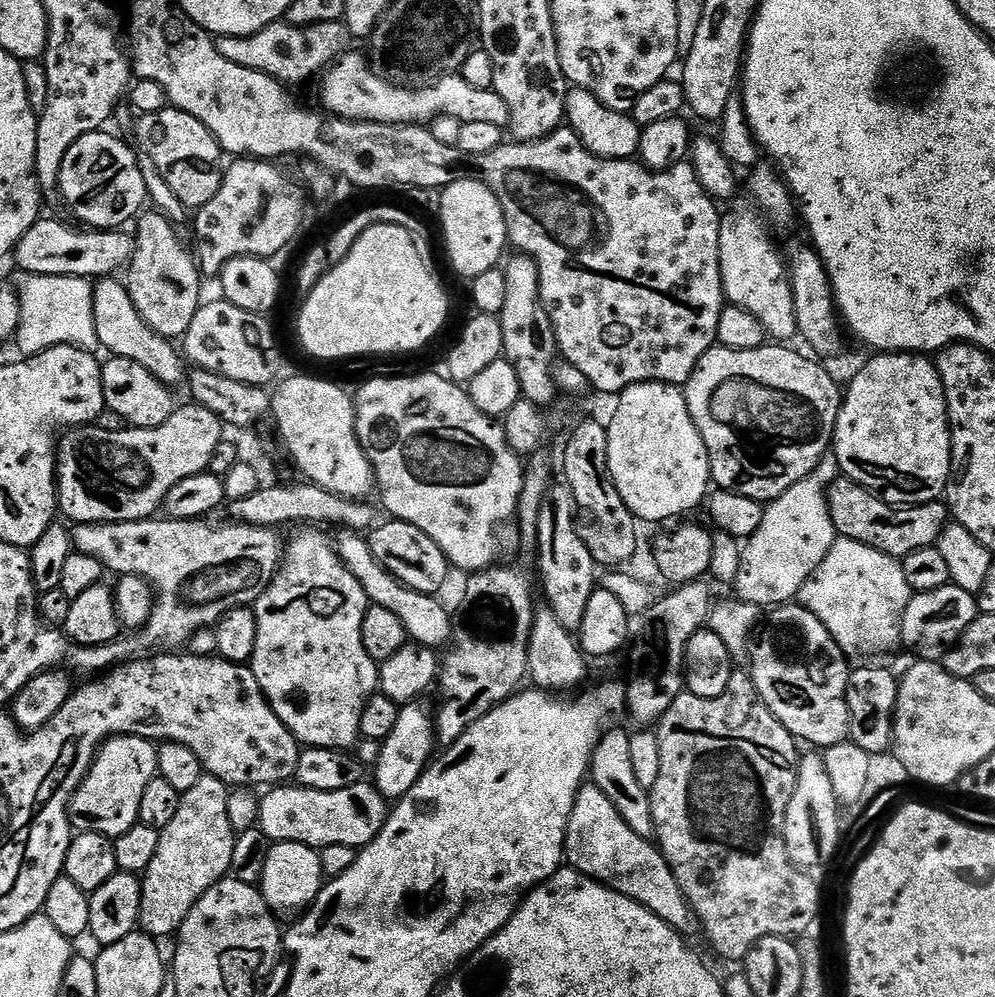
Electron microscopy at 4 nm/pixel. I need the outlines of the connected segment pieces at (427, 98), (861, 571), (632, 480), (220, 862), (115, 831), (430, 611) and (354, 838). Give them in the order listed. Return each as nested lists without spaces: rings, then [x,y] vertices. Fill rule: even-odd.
[[[355,50],[340,57],[323,73],[324,85],[320,88],[320,100],[325,113],[339,116],[341,120],[369,120],[379,124],[420,124],[431,122],[438,116],[453,116],[460,124],[486,122],[504,128],[508,123],[508,107],[498,93],[491,88],[478,90],[470,86],[463,75],[443,76],[433,84],[419,90],[395,86],[376,75],[369,57]]]
[[[838,538],[830,546],[826,558],[822,558],[822,562],[814,570],[812,577],[800,587],[798,600],[806,610],[816,615],[822,626],[826,626],[845,657],[853,658],[852,656],[880,656],[883,652],[890,651],[895,644],[901,643],[900,620],[913,595],[897,557],[882,554],[882,550],[874,550],[862,542]]]
[[[631,384],[625,392],[619,393],[616,404],[616,413],[612,416],[612,421],[607,421],[608,429],[608,474],[612,478],[612,485],[618,490],[622,502],[636,517],[637,521],[644,520],[672,520],[675,516],[684,516],[691,508],[696,508],[705,503],[712,484],[712,471],[710,470],[710,458],[706,450],[706,442],[702,442],[702,434],[698,434],[698,426],[690,418],[688,403],[683,391],[674,384]]]
[[[201,775],[200,780],[194,782],[194,786],[190,786],[190,790],[181,795],[174,818],[170,818],[165,828],[159,829],[158,850],[154,850],[154,858],[148,869],[142,873],[140,880],[139,927],[147,935],[161,938],[160,936],[171,937],[179,933],[180,925],[188,917],[200,896],[229,875],[237,833],[232,826],[230,811],[228,812],[228,792],[230,793],[229,785],[224,784],[217,776]]]
[[[114,736],[99,745],[94,759],[89,763],[87,775],[79,781],[75,792],[68,801],[68,823],[77,833],[93,832],[109,838],[126,834],[140,819],[140,802],[142,793],[150,781],[157,779],[156,766],[157,745],[151,740],[143,740],[141,736]]]
[[[344,530],[339,533],[340,544],[338,543],[338,555],[345,568],[358,578],[362,590],[368,595],[369,601],[377,608],[390,610],[402,622],[402,626],[408,631],[409,637],[415,643],[422,644],[426,648],[439,649],[439,644],[449,643],[448,635],[451,637],[454,632],[454,620],[442,605],[436,601],[435,595],[427,592],[415,592],[410,590],[400,581],[395,580],[390,573],[376,561],[370,550],[367,539],[359,531]]]
[[[361,782],[346,790],[310,790],[299,786],[276,786],[260,800],[258,827],[269,841],[298,842],[314,849],[326,846],[364,848],[384,828],[389,805],[371,783]]]

